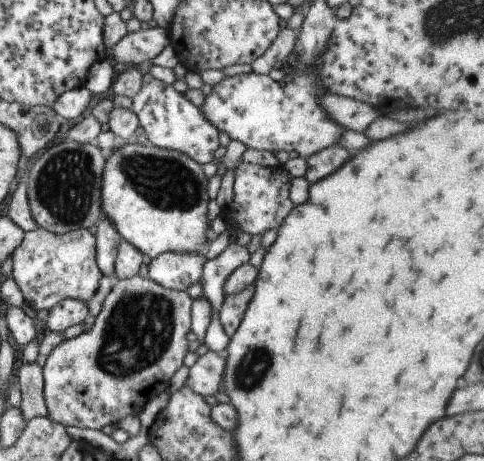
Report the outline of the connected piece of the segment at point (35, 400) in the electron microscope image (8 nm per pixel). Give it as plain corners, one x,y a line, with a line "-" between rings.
22,363
19,368
20,391
22,401
21,412
26,422
32,418
49,417
48,408
44,399
44,376
43,368
34,363

